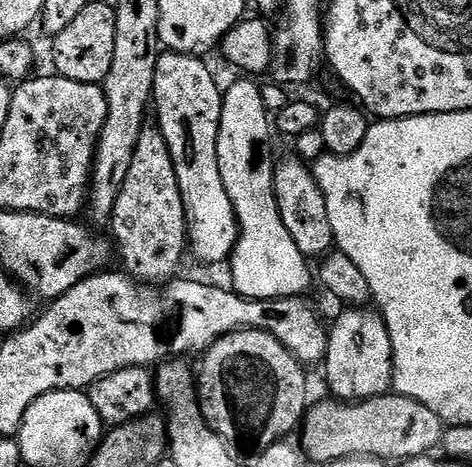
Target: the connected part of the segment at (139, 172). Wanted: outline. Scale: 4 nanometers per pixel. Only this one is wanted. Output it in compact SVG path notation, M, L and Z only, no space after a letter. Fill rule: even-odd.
M144 126L138 137L138 145L134 148L134 161L130 161L130 173L126 173L126 181L122 181L122 193L118 193L118 201L112 210L111 227L110 235L114 240L118 259L124 262L123 270L133 279L145 285L164 285L179 272L176 270L179 269L180 262L184 259L184 251L186 255L188 247L188 226L182 205L182 193L178 189L178 177L174 173L174 161L159 126Z

